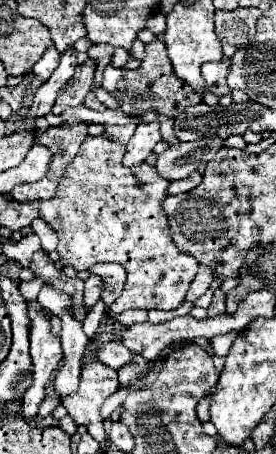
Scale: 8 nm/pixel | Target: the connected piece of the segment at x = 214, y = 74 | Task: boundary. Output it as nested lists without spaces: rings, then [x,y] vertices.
[[[223,59],[221,63],[219,61],[217,63],[205,63],[205,67],[203,67],[203,77],[205,77],[207,89],[211,93],[215,93],[217,97],[223,97],[231,91],[227,81],[225,81],[225,77],[229,73],[229,61],[231,59]]]

